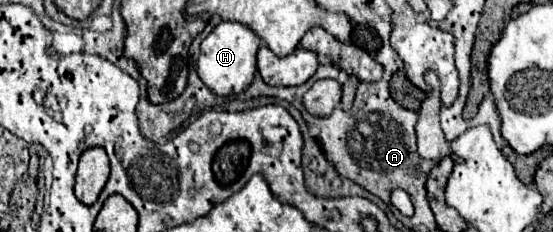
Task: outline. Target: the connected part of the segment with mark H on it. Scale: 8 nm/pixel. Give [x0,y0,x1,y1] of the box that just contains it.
[198,21,260,95]

